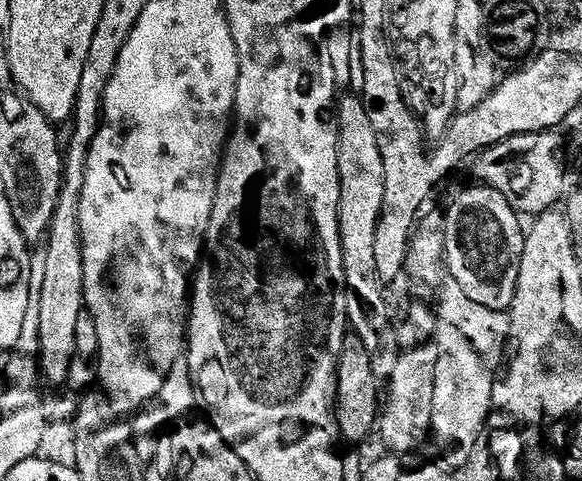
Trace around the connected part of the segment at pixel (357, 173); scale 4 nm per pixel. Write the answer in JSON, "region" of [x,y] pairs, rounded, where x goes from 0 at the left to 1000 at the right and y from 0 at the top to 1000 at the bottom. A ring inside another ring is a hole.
{"region":[[[610,193],[581,208],[579,245],[582,249],[582,374],[586,376],[586,418],[582,420],[582,482],[589,520],[589,557],[596,586],[596,667],[601,686],[634,726],[634,751],[641,757],[641,775],[655,792],[670,790],[675,765],[682,761],[686,740],[686,690],[668,653],[668,622],[662,611],[662,590],[648,568],[646,503],[648,468],[655,435],[662,426],[662,335],[655,326],[655,301],[648,301],[648,274],[641,270],[641,252],[634,252],[631,218]]]}

